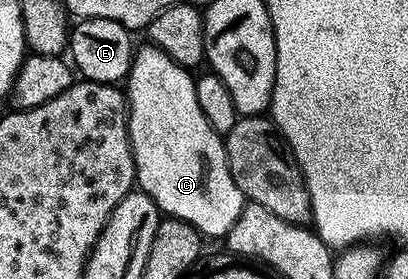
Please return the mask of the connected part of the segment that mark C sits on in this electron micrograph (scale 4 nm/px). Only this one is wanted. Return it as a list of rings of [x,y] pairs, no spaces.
[[[145,46],[135,50],[130,74],[124,80],[137,186],[152,197],[163,216],[184,221],[207,240],[221,240],[244,206],[243,195],[229,172],[223,136],[212,129],[196,101],[195,76],[160,48]]]

